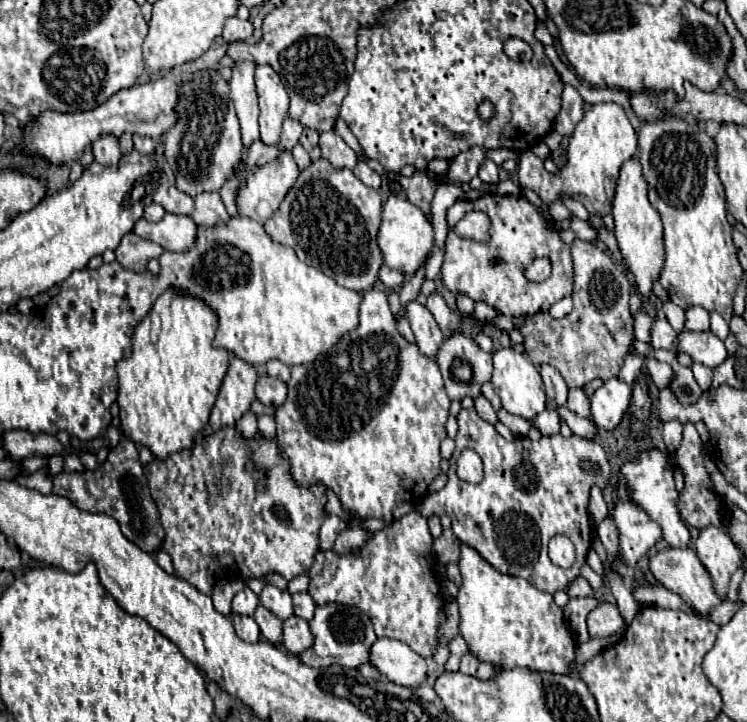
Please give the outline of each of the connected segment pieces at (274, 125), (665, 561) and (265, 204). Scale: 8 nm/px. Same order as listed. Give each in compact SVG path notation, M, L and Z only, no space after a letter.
M256 64L256 92L260 100L260 136L266 144L278 144L282 120L288 112L288 94L270 64Z
M666 548L666 550L660 550L660 552L652 554L652 558L648 562L648 570L660 580L660 584L664 588L676 592L688 606L692 606L700 614L712 612L722 602L722 598L716 596L716 590L714 590L714 584L712 584L712 578L708 574L708 570L698 560L698 556L692 548Z
M286 150L278 160L268 162L268 164L264 164L260 168L248 168L248 164L244 164L244 160L240 160L234 166L232 176L236 176L236 174L244 176L244 184L242 184L242 188L238 190L238 196L236 196L236 206L238 206L240 214L264 224L268 218L274 216L274 212L278 210L280 202L284 200L284 196L288 194L292 184L296 182L300 170L298 170L298 166L296 166L296 162L292 158L292 152Z

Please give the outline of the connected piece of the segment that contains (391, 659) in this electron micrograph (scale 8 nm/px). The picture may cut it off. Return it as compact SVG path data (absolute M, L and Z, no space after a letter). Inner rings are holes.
M376 638L368 650L370 664L390 682L416 688L426 680L426 660L412 652L408 644L392 638Z

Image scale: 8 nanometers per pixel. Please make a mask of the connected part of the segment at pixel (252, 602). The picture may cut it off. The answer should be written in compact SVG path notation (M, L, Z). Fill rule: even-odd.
M246 586L244 590L240 590L234 600L232 600L232 614L240 614L240 616L254 616L254 610L258 606L258 596Z

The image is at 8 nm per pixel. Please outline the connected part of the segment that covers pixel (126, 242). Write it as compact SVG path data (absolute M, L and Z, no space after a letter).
M128 232L126 236L122 236L118 248L116 248L116 260L130 270L142 272L148 266L150 258L158 258L164 252L164 248L160 248L160 244L152 244L148 240L138 238L136 234Z

